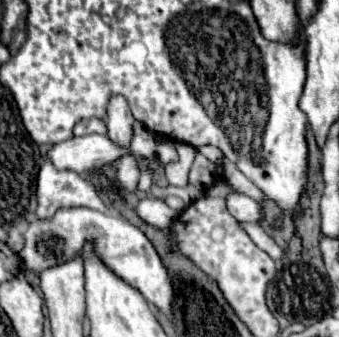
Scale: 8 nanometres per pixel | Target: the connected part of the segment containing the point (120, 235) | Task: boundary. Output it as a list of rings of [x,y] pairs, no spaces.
[[[64,208],[64,210],[58,210],[52,220],[30,222],[24,236],[26,236],[26,244],[20,252],[22,266],[34,272],[40,272],[44,268],[70,260],[74,254],[82,252],[82,246],[86,240],[92,240],[96,244],[96,252],[116,276],[120,276],[122,280],[138,288],[148,302],[152,302],[168,318],[172,318],[174,292],[172,292],[168,272],[162,266],[158,252],[154,250],[150,240],[144,236],[144,232],[140,232],[122,216],[102,214],[90,208]]]

